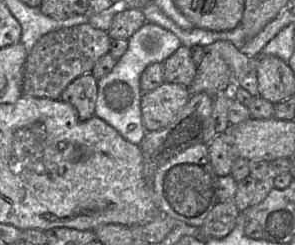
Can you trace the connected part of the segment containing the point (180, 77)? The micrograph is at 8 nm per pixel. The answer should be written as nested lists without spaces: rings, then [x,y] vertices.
[[[181,45],[173,54],[163,61],[165,81],[189,87],[197,73],[198,66],[194,63],[191,48]]]

